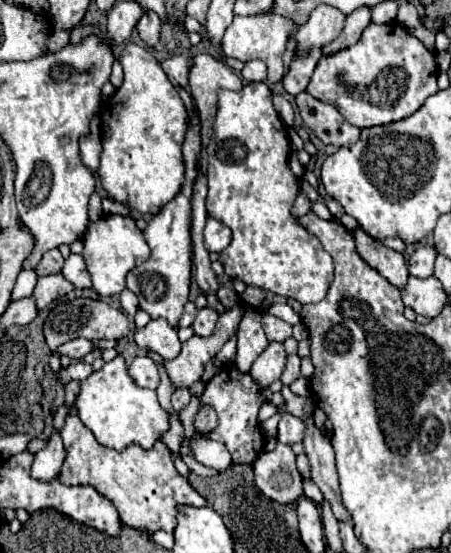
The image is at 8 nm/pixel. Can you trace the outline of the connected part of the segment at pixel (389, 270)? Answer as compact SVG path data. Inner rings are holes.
M362 227L354 229L354 239L356 239L356 249L360 257L370 267L374 267L382 277L386 277L396 287L402 287L406 283L408 267L402 253L382 245L376 237L362 231Z

